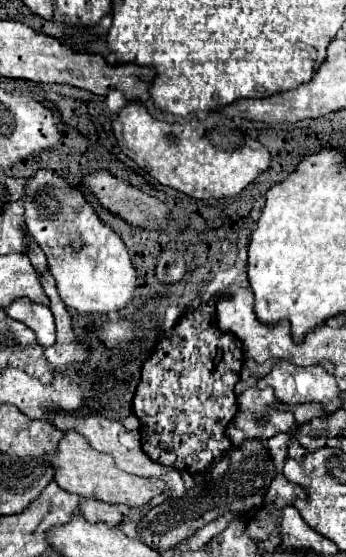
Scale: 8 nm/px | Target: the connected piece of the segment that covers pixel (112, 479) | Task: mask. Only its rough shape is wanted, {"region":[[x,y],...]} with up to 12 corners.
{"region":[[70,432],[48,454],[54,482],[130,508],[164,490]]}

